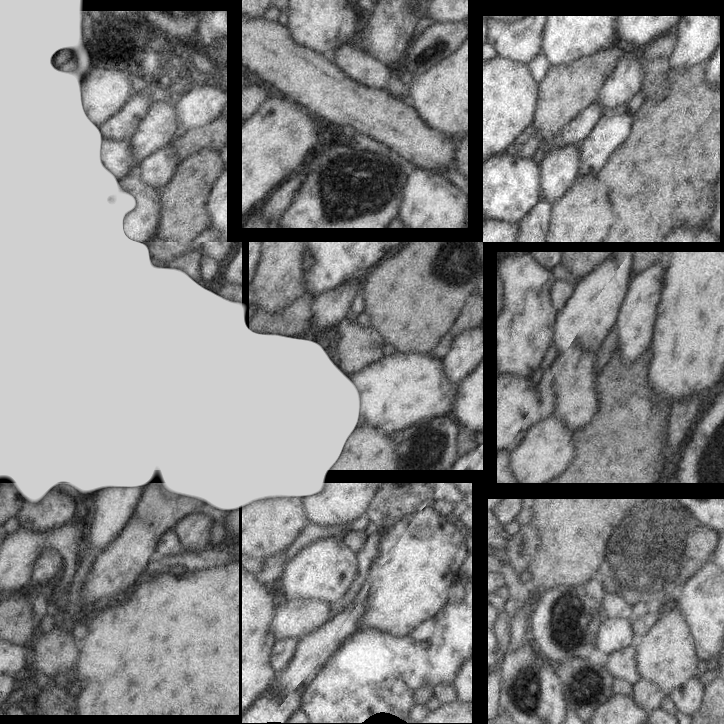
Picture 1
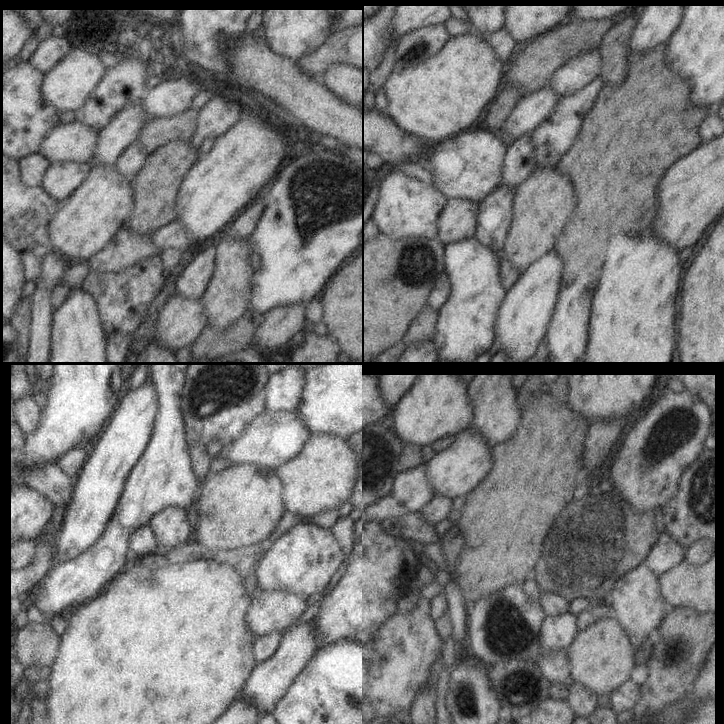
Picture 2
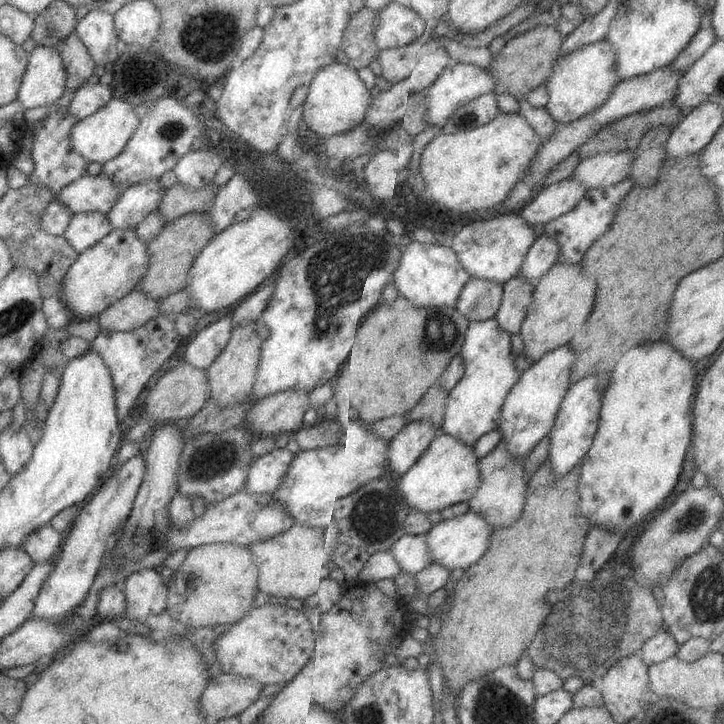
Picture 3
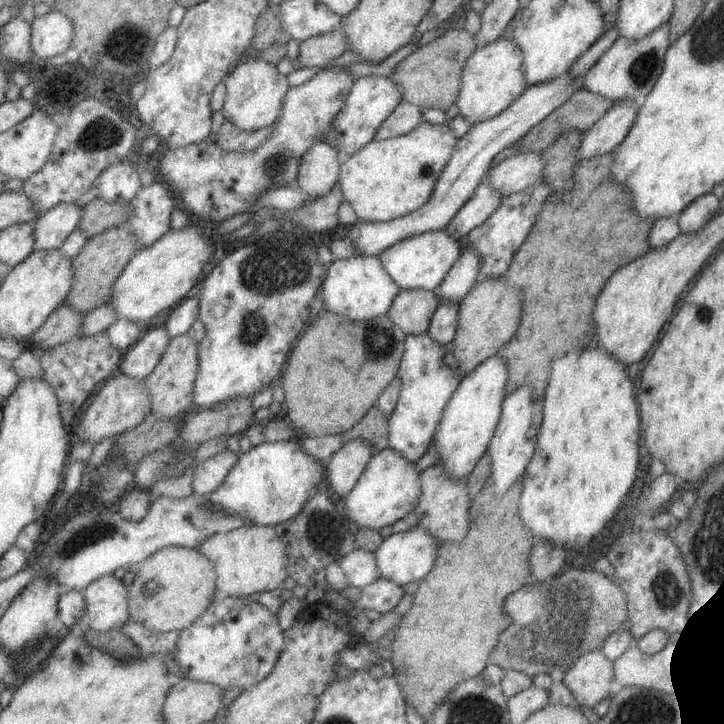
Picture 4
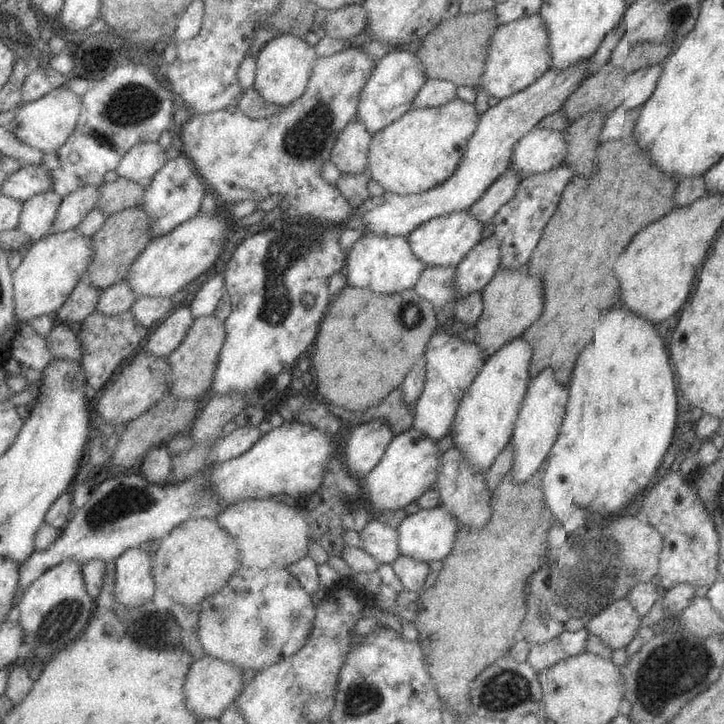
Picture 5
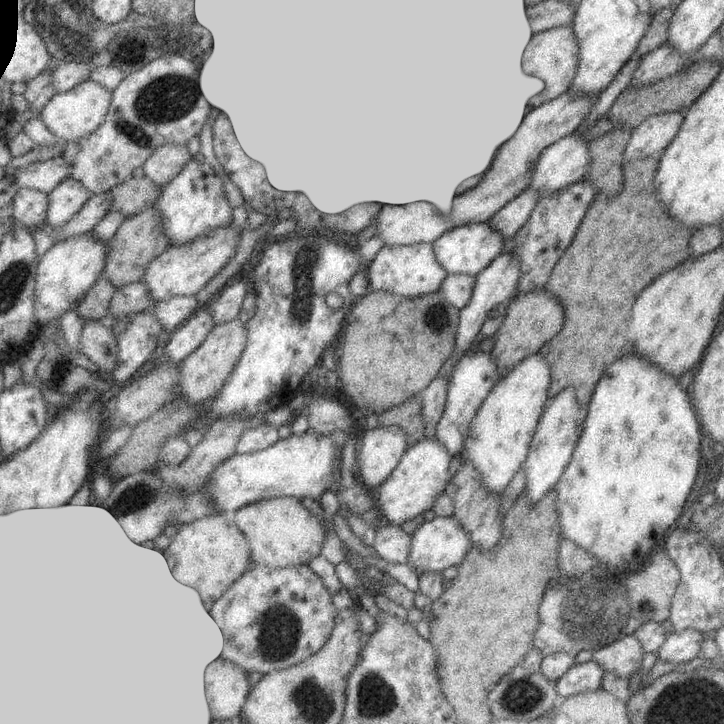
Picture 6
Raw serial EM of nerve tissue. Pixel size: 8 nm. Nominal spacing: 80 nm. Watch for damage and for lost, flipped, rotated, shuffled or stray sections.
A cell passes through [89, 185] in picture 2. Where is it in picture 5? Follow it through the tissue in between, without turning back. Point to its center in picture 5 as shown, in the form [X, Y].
[51, 270]

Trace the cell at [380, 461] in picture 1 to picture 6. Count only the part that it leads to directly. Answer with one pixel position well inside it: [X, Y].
[284, 534]

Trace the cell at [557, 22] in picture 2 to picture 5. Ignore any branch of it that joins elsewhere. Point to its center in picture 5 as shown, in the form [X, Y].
[518, 53]

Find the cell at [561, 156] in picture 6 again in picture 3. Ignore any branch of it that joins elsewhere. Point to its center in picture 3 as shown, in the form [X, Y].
[610, 168]

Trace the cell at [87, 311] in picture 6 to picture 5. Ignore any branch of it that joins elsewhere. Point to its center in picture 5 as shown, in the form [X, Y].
[81, 305]

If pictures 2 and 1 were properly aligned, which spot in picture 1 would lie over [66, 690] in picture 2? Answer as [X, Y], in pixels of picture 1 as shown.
[88, 695]

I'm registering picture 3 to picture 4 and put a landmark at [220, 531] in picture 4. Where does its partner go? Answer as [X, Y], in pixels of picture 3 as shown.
[260, 533]

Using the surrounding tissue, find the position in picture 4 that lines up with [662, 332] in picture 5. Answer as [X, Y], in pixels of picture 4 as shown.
[627, 384]

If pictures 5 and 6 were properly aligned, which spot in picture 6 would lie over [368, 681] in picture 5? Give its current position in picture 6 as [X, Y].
[385, 683]

